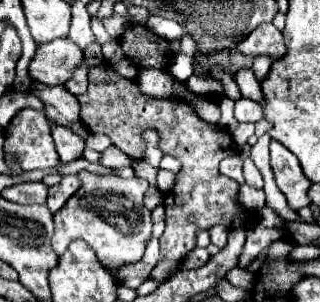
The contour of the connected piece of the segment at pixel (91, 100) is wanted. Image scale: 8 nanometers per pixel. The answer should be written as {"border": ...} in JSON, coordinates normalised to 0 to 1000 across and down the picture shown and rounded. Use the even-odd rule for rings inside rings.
{"border":[[[422,265],[397,272],[397,285],[347,285],[347,305],[309,305],[309,285],[284,285],[272,311],[247,325],[253,338],[253,404],[291,444],[328,444],[347,470],[384,497],[416,530],[441,530],[453,510],[453,470],[441,444],[459,424],[484,424],[497,437],[497,483],[516,510],[572,536],[572,563],[559,576],[559,609],[516,656],[516,768],[497,788],[503,801],[503,861],[478,887],[478,921],[516,927],[534,901],[553,894],[566,854],[609,821],[609,768],[616,755],[659,755],[672,742],[716,748],[728,762],[772,762],[784,735],[803,735],[803,709],[772,695],[747,669],[747,609],[722,589],[684,576],[678,543],[703,517],[703,490],[716,490],[709,464],[728,464],[716,444],[684,444],[684,417],[647,411],[616,384],[597,344],[572,325],[466,325],[434,305]]]}

